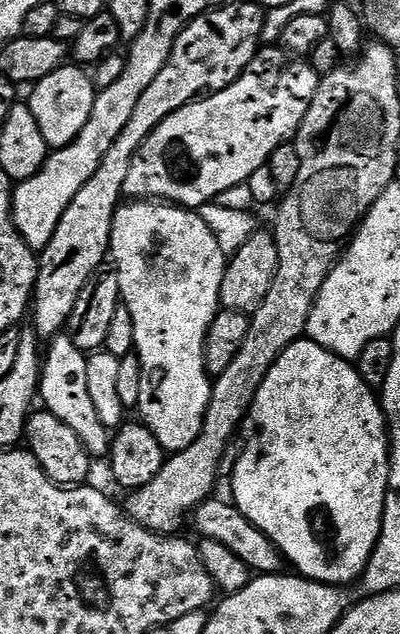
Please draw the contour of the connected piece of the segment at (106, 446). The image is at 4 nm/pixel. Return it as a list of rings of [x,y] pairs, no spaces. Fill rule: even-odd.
[[[59,334],[49,341],[42,366],[42,382],[40,385],[40,400],[43,400],[45,411],[50,412],[64,426],[68,426],[76,433],[76,438],[85,446],[91,457],[109,457],[111,429],[100,422],[96,414],[96,406],[92,406],[92,397],[88,395],[88,356],[72,342],[68,334]]]

